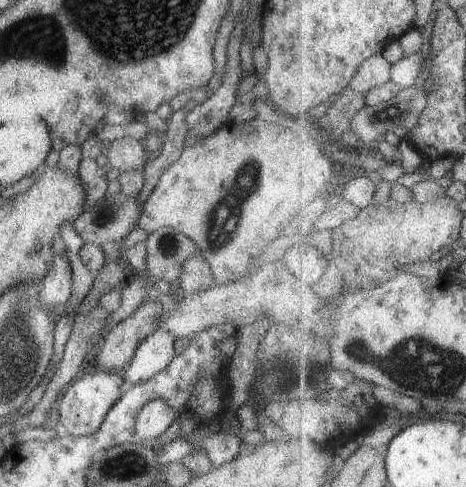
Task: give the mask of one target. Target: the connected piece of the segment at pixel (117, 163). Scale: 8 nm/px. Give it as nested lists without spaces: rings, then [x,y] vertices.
[[[121,137],[104,145],[104,154],[109,166],[121,172],[144,168],[146,150],[143,142],[131,137]]]

